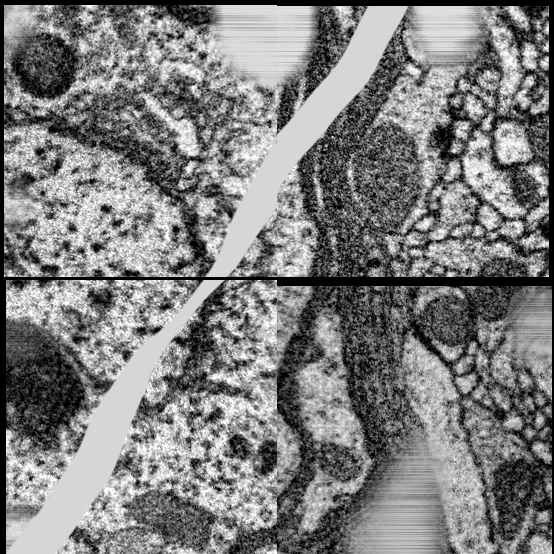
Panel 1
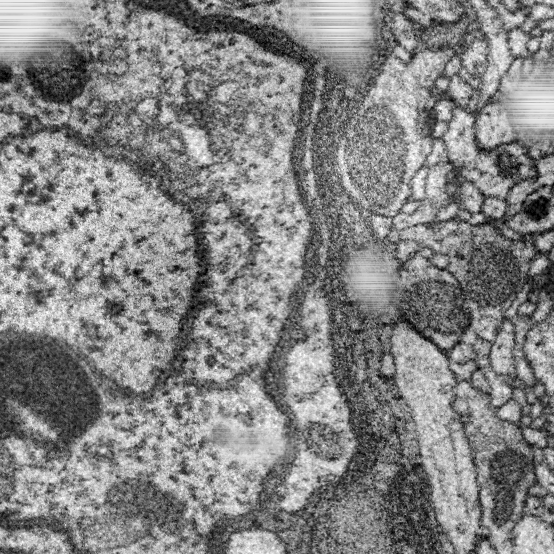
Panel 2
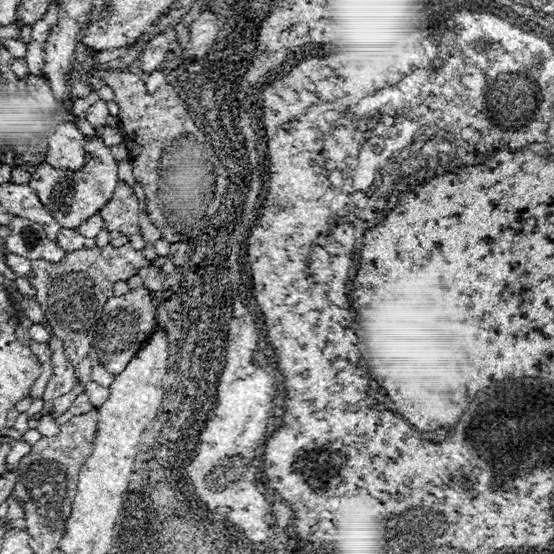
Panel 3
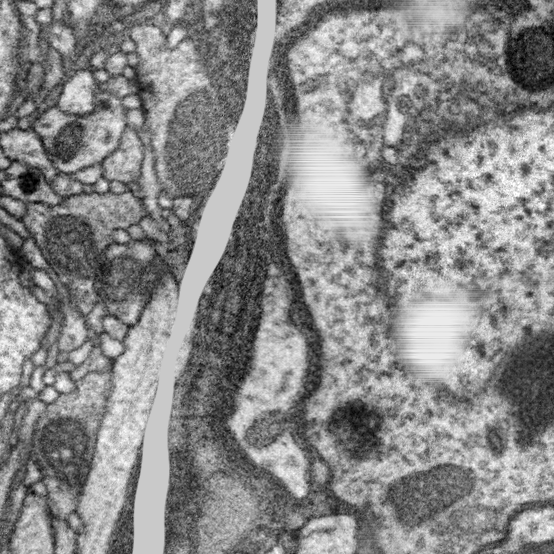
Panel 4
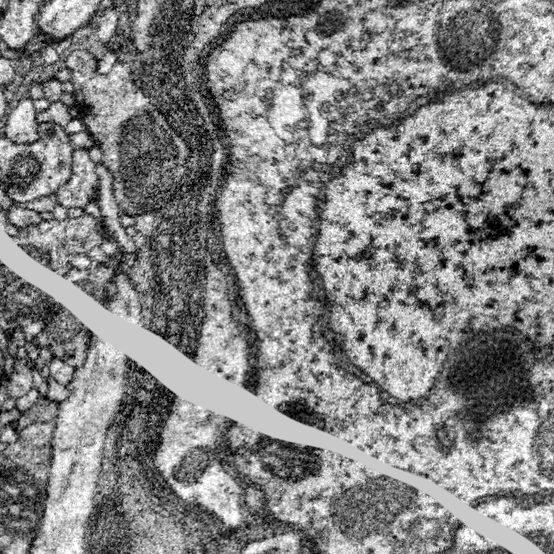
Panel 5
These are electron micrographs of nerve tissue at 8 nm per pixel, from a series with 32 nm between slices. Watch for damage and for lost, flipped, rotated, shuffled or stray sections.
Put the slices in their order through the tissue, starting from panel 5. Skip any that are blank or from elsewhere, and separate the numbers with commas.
5, 4, 3, 1, 2

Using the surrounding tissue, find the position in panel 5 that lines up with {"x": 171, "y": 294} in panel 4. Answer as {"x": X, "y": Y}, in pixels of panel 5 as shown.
{"x": 132, "y": 311}

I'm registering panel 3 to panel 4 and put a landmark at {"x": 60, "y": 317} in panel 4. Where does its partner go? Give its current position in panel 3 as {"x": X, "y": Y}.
{"x": 51, "y": 367}

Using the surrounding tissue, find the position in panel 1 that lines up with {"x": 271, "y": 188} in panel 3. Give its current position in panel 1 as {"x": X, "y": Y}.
{"x": 300, "y": 179}

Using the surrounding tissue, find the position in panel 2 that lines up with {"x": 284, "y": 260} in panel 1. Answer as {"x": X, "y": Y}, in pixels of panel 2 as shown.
{"x": 279, "y": 248}

